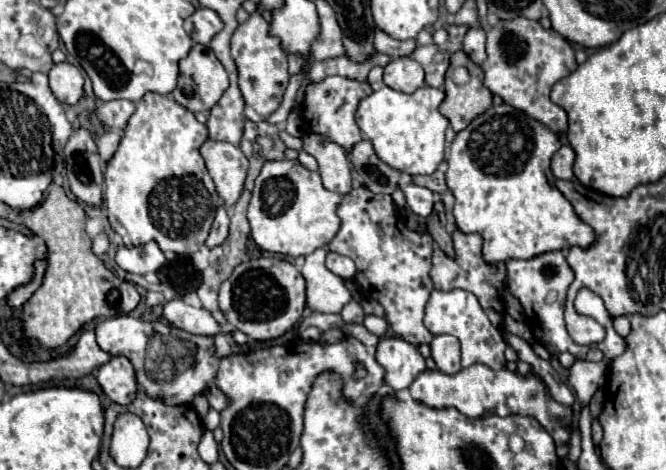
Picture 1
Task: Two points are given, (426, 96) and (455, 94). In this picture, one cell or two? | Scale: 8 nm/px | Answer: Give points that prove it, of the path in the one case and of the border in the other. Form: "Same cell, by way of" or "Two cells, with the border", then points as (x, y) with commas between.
Two cells, with the border (445, 98), (444, 101), (440, 104), (439, 109), (440, 112), (444, 116), (446, 116), (446, 118), (448, 118), (448, 120), (450, 121), (450, 126)

